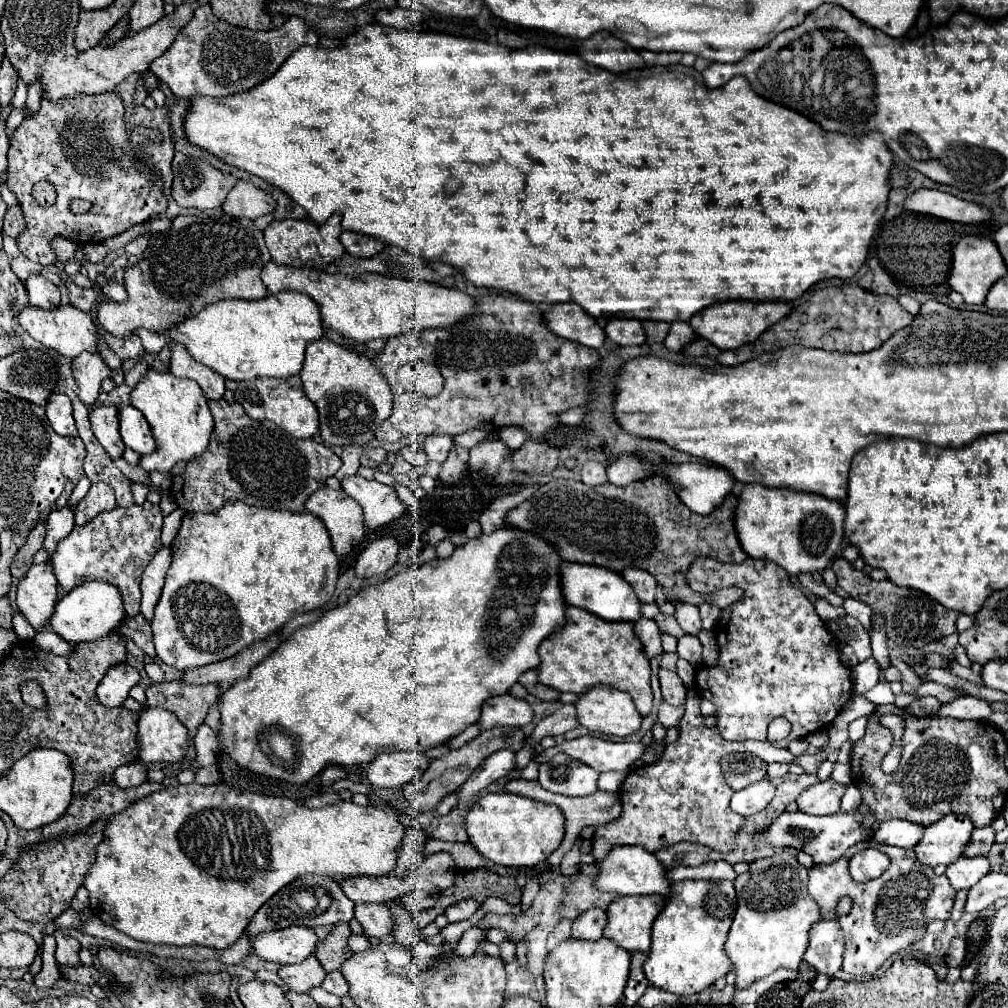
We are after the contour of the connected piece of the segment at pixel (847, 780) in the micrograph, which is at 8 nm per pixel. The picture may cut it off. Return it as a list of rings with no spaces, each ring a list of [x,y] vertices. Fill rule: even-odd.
[[[835,763],[831,779],[837,781],[837,783],[841,783],[841,785],[851,785],[851,767],[849,767],[849,763],[845,763],[845,765]]]

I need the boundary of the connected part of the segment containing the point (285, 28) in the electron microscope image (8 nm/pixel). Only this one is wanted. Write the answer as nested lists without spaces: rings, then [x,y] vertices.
[[[203,5],[199,7],[199,11],[195,11],[189,27],[183,27],[183,31],[179,31],[173,45],[151,63],[149,71],[159,81],[167,83],[167,87],[177,97],[225,97],[247,91],[269,79],[301,45],[319,45],[317,33],[301,17],[289,17],[289,21],[279,29],[251,31],[215,17],[211,7]]]

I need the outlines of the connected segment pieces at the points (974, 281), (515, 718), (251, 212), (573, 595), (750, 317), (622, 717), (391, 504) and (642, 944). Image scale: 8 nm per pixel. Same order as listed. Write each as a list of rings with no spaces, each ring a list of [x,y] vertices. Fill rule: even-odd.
[[[965,235],[955,249],[953,249],[953,269],[949,277],[949,285],[953,291],[961,293],[965,303],[969,305],[983,305],[985,297],[991,289],[991,285],[1007,275],[1007,267],[1003,263],[1003,257],[999,255],[999,249],[995,247],[995,242],[989,236]]]
[[[499,695],[483,703],[481,719],[477,725],[479,725],[479,731],[487,731],[499,725],[521,727],[521,725],[527,725],[531,719],[533,719],[533,709],[527,705],[527,701],[511,695]]]
[[[237,181],[237,185],[229,191],[225,203],[223,203],[223,213],[237,217],[237,219],[257,219],[261,215],[273,213],[275,211],[275,201],[271,195],[265,191],[253,187],[251,183]]]
[[[563,563],[563,595],[567,595],[567,603],[587,609],[589,613],[605,619],[605,621],[637,621],[641,617],[641,603],[631,589],[631,585],[615,571],[607,571],[603,567],[579,567],[579,563]]]
[[[731,299],[715,303],[703,311],[699,311],[689,323],[697,335],[711,341],[719,349],[737,349],[749,341],[755,341],[765,329],[769,329],[773,323],[783,319],[791,311],[791,305],[787,301],[745,301],[745,299]]]
[[[593,687],[587,695],[579,695],[575,707],[579,723],[601,735],[627,737],[637,733],[643,721],[631,703],[631,695],[615,691],[613,687]]]
[[[351,475],[341,481],[341,487],[349,497],[353,497],[363,507],[367,529],[377,529],[381,525],[387,525],[397,517],[401,517],[403,513],[403,505],[397,499],[395,489],[375,479],[369,481],[359,475]]]
[[[617,895],[607,909],[605,937],[631,953],[649,953],[651,925],[665,907],[665,901],[667,897],[663,895]]]

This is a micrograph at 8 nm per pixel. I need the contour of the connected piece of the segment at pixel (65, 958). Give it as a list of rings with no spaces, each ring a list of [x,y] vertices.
[[[55,931],[55,941],[57,941],[57,951],[55,951],[57,963],[61,963],[61,965],[77,965],[79,963],[77,953],[81,949],[79,941],[73,939],[71,935],[63,933],[63,931]]]

